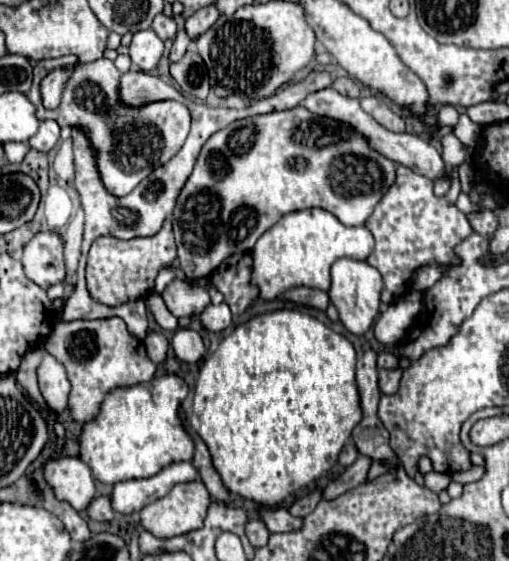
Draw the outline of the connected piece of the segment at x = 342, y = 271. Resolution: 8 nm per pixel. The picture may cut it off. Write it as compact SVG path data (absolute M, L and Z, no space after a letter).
M338 259L332 265L332 287L328 295L340 313L340 321L350 333L362 335L370 329L380 311L380 293L382 293L382 275L366 261Z

